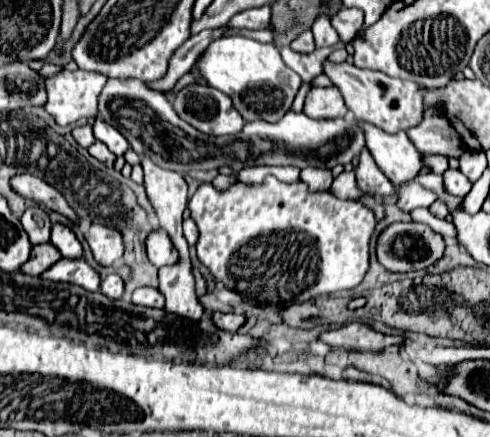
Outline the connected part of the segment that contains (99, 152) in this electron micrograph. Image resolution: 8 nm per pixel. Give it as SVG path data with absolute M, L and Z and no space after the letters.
M94 142L94 144L88 148L88 152L90 152L96 160L100 160L102 164L106 164L108 168L112 168L112 166L114 166L116 156L114 156L114 154L110 154L110 150L108 150L102 142Z

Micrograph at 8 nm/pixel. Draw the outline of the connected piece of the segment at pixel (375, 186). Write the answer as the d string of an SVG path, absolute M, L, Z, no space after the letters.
M366 148L360 152L360 160L356 166L356 184L362 192L370 192L372 196L394 194L392 182L380 172L380 168L374 164L374 160Z

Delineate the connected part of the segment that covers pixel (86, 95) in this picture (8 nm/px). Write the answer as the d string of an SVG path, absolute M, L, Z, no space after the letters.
M64 70L46 80L48 102L44 108L62 126L80 118L94 118L98 114L98 94L106 80L108 78L98 72Z

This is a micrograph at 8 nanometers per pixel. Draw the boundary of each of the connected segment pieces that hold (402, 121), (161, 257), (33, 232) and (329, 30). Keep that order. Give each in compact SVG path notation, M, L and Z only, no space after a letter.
M326 60L324 74L332 80L332 84L342 92L342 98L348 106L348 110L354 114L360 122L370 122L386 132L398 132L408 130L410 126L416 126L422 120L422 92L416 82L390 78L382 72L374 70L362 70L356 68L350 62L330 62Z
M156 228L148 234L146 252L148 252L150 262L158 268L164 266L164 264L174 264L178 260L178 252L174 250L168 234L162 228Z
M30 206L24 214L22 214L22 226L28 232L30 244L42 244L42 242L50 242L50 230L52 230L52 222L48 218L48 214L40 208L40 206Z
M318 14L314 18L314 24L312 24L312 32L314 32L314 40L316 40L316 46L334 46L338 42L338 34L336 30L332 28L330 24L330 18L326 14Z

